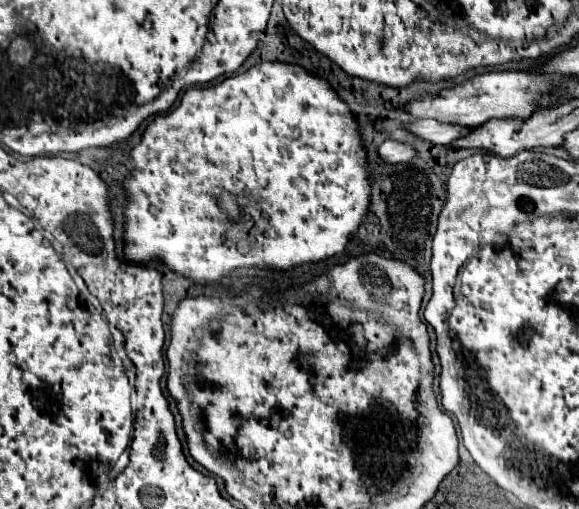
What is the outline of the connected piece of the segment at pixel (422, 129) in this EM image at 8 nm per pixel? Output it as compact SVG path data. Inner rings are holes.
M417 119L405 125L411 133L419 135L421 139L427 139L431 143L443 143L449 145L461 137L467 137L471 133L469 125L457 125L457 123L441 123L437 119Z

